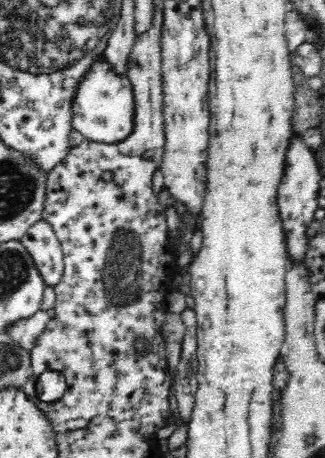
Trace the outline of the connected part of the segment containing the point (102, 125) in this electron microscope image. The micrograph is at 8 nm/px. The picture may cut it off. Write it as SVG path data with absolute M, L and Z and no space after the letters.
M103 55L97 58L77 85L71 105L72 124L84 138L109 143L121 141L133 129L133 88L125 73L113 69Z

